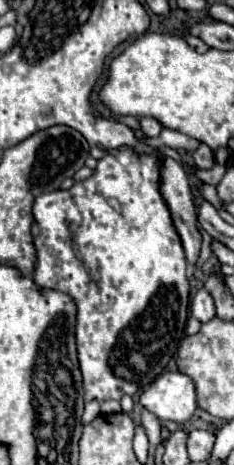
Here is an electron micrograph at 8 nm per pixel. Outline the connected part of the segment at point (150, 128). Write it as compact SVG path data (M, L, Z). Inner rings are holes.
M139 119L139 123L141 123L141 129L143 129L143 133L147 135L147 137L159 137L159 133L161 133L161 123L159 121L155 121L155 119Z

